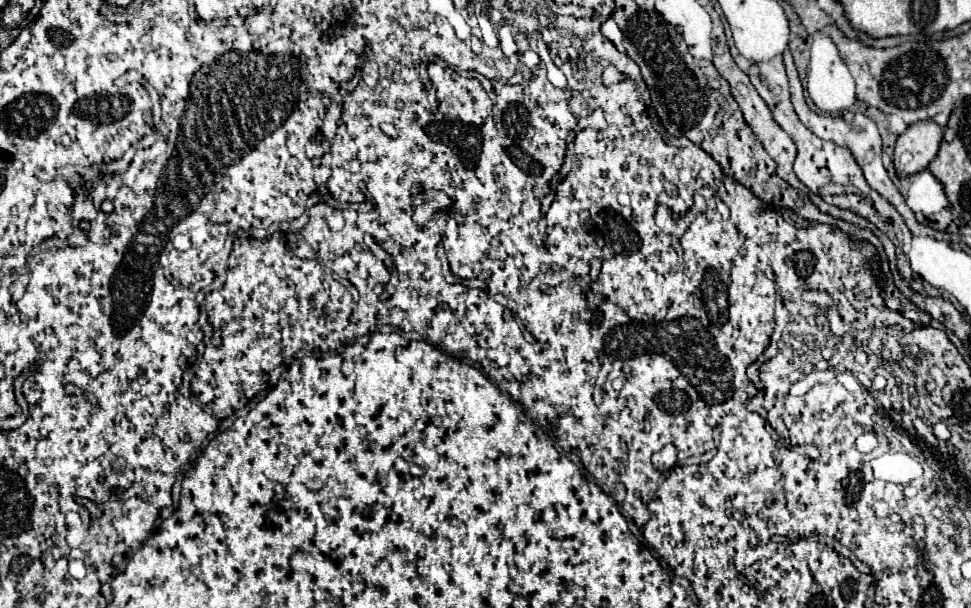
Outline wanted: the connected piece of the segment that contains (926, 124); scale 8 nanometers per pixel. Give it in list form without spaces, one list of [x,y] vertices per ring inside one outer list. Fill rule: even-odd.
[[[921,120],[911,124],[899,138],[895,144],[895,168],[899,178],[911,176],[915,172],[921,172],[923,168],[929,166],[929,162],[937,156],[939,144],[943,140],[943,128],[939,124],[935,124],[933,120]],[[903,154],[911,154],[911,162],[903,164],[901,156]]]

